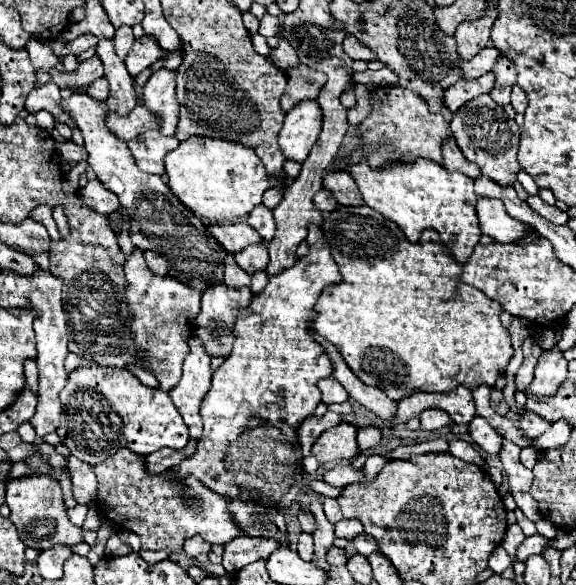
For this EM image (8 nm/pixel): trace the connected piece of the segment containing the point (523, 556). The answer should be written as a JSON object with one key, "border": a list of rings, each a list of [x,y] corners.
{"border":[[[530,535],[526,537],[520,545],[518,545],[518,551],[516,551],[516,557],[514,561],[526,561],[530,555],[536,555],[536,553],[542,553],[542,549],[548,545],[548,541],[542,537],[542,535]]]}

